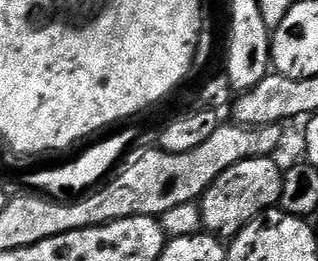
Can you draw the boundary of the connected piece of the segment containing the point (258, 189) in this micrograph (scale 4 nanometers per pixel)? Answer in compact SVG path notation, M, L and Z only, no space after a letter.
M272 157L246 159L234 163L205 191L198 204L204 214L203 228L220 239L231 239L245 229L260 213L279 206L284 169L275 165Z

